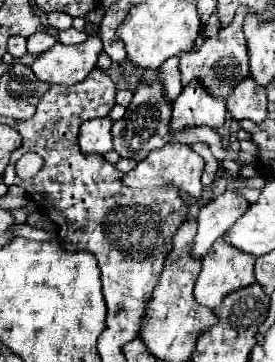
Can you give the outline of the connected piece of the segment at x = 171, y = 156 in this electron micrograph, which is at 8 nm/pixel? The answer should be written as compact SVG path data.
M172 144L172 146L164 146L160 150L152 150L144 162L140 162L132 172L128 172L124 176L124 186L128 186L128 188L160 188L164 184L170 184L170 186L178 188L180 192L186 192L188 196L198 200L202 196L202 188L204 188L200 182L202 170L204 170L204 160L198 154L194 154L194 150L190 150L190 146Z

